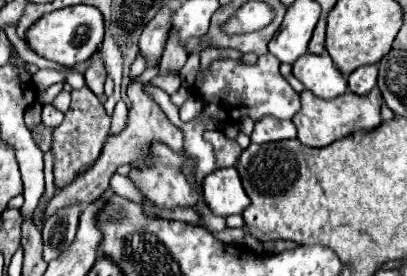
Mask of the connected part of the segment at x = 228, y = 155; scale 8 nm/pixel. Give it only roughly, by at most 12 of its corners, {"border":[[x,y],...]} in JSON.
{"border":[[206,131],[218,167],[234,167],[242,147],[220,131]]}

